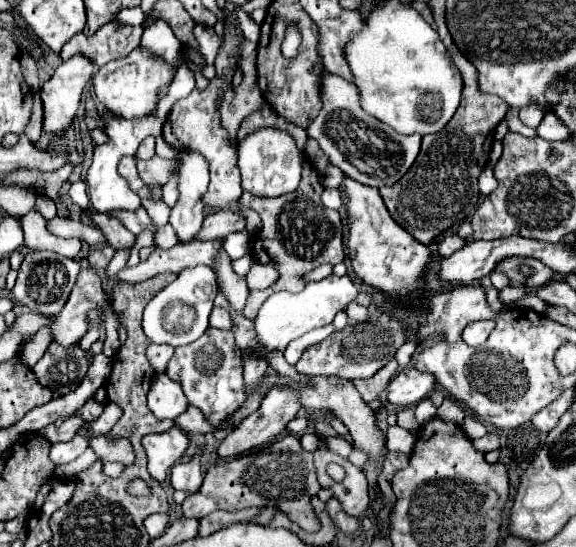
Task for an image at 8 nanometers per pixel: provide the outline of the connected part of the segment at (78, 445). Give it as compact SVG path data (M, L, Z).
M77 433L77 435L75 435L71 441L67 441L67 443L55 443L55 445L51 445L49 457L51 457L51 461L53 461L55 465L63 465L63 463L69 463L69 461L77 459L87 447L89 447L89 439Z

